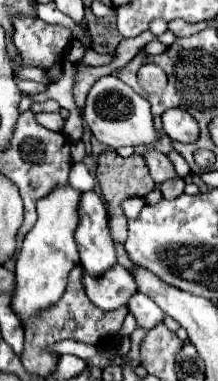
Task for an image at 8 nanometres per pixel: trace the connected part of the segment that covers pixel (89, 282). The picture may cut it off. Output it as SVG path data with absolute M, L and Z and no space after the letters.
M121 265L111 267L99 279L93 279L85 273L83 285L85 285L87 297L103 311L113 311L113 309L121 309L121 307L127 309L129 297L133 293L137 293L137 283L135 283L133 275L127 269L123 269Z

